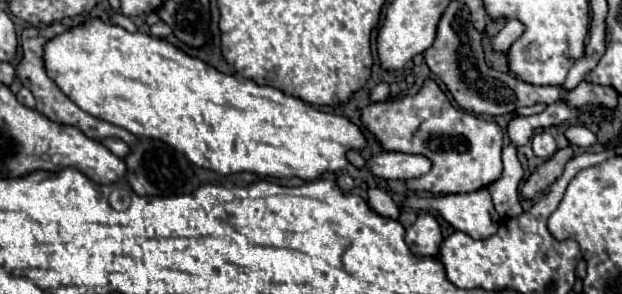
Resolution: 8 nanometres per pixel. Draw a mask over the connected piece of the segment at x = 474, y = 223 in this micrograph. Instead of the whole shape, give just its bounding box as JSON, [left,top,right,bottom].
[405,188,500,240]

